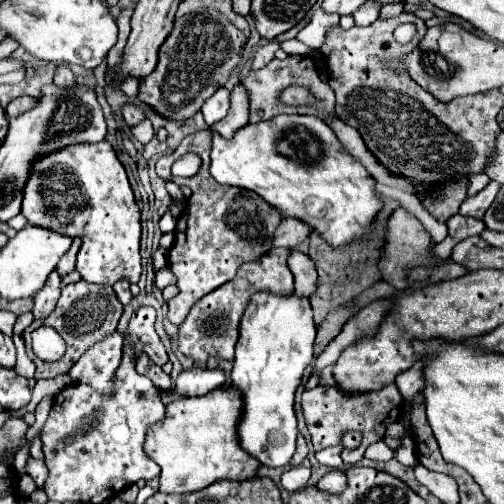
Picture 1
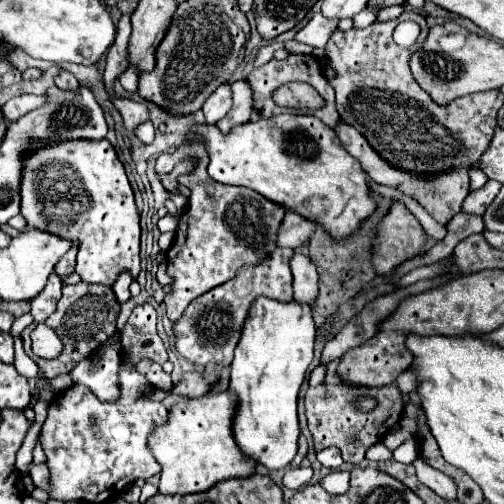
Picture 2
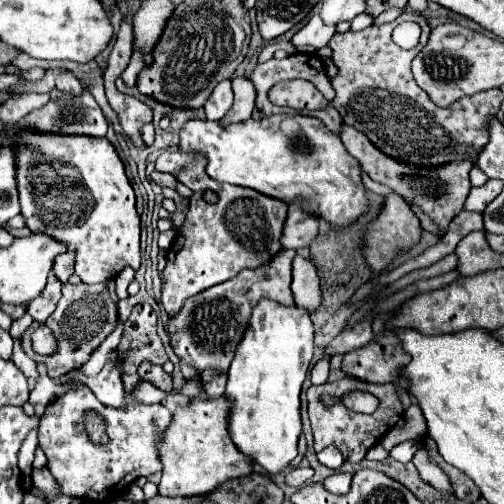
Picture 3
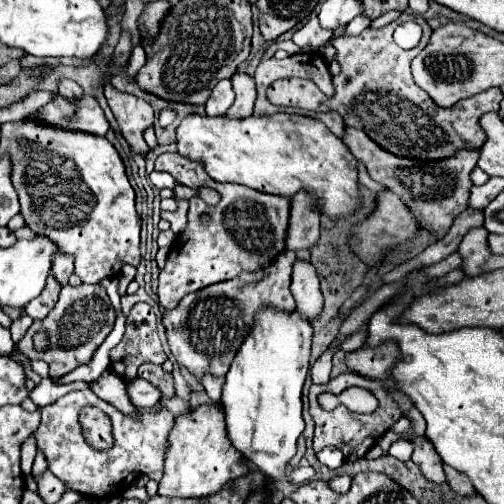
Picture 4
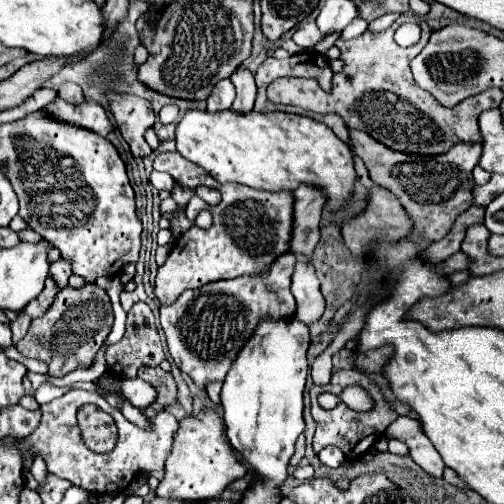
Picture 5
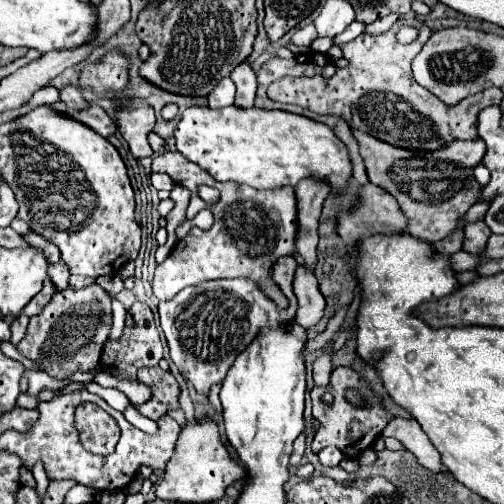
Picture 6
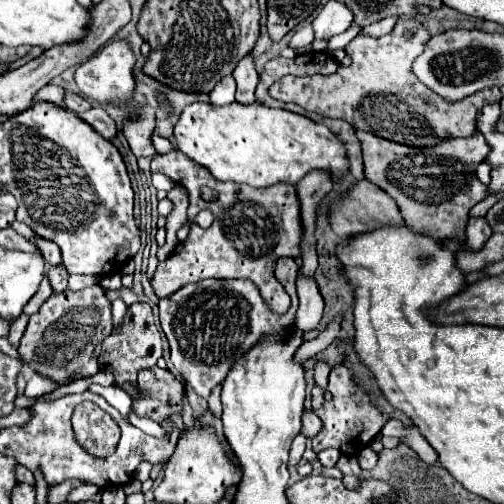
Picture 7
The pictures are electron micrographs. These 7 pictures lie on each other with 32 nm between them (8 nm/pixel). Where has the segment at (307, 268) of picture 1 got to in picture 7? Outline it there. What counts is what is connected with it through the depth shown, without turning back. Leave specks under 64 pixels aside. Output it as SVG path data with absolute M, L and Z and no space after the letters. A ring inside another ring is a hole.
M298 276L296 286L298 286L298 298L300 298L300 308L296 314L296 328L306 334L318 326L322 318L322 310L324 310L324 300L316 288L314 278Z

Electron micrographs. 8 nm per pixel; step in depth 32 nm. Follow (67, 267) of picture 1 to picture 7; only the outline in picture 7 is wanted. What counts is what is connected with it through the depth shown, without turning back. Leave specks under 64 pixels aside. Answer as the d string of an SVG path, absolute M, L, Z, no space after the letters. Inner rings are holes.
M48 266L48 280L56 294L64 292L68 288L68 272L64 266Z

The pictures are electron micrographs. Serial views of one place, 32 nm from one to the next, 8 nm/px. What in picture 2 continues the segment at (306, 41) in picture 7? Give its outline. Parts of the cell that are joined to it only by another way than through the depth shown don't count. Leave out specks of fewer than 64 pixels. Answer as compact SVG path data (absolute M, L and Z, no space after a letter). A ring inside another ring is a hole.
M316 12L312 20L294 36L294 40L300 44L308 44L312 48L324 48L336 26L338 26L336 20L326 20L320 12Z

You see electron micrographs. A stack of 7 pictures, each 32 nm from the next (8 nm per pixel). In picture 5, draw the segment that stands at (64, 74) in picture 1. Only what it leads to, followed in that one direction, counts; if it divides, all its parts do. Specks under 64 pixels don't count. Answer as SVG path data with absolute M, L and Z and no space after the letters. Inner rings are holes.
M72 82L62 84L60 90L58 90L58 96L60 96L62 100L70 102L70 104L76 104L76 106L80 106L80 102L84 100L84 96L82 96L82 88L80 88L78 84L72 84Z

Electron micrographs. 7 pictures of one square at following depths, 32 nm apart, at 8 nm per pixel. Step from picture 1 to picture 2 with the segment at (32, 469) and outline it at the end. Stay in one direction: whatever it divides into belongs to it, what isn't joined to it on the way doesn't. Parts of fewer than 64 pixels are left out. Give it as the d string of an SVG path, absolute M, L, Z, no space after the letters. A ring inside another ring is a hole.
M30 464L30 476L32 476L36 488L42 488L42 490L50 492L50 472L48 472L46 464L40 464L40 466Z

